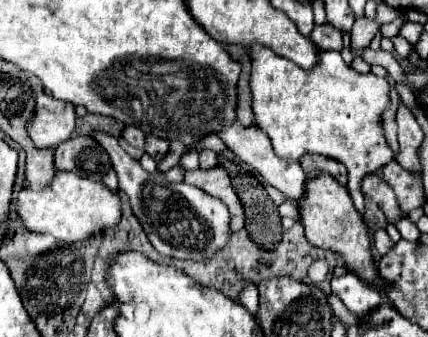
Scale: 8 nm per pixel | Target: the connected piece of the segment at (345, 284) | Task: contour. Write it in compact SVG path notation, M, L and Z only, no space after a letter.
M354 274L332 278L332 292L358 318L368 316L378 304L382 304L382 296L376 290L372 290L368 284L360 282L360 278L356 278Z

